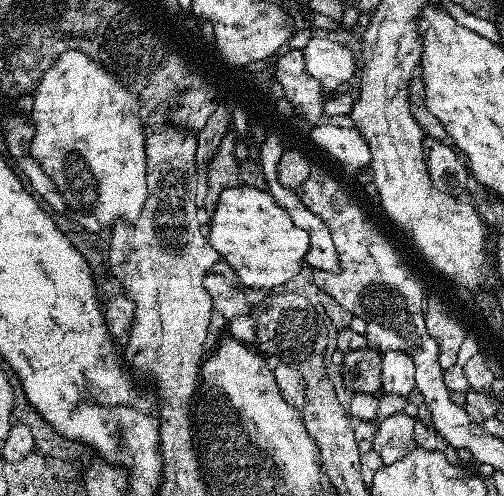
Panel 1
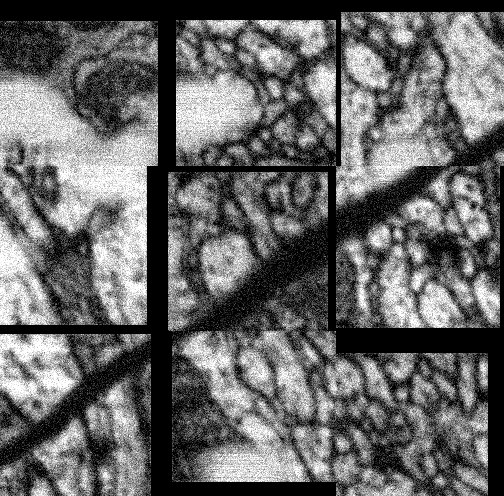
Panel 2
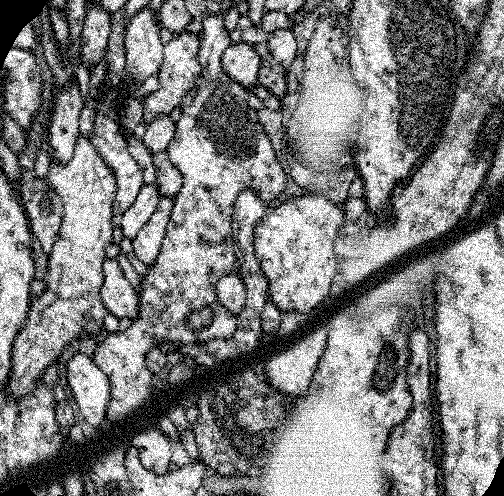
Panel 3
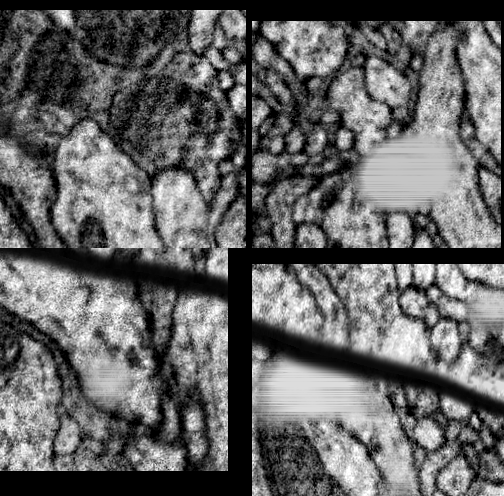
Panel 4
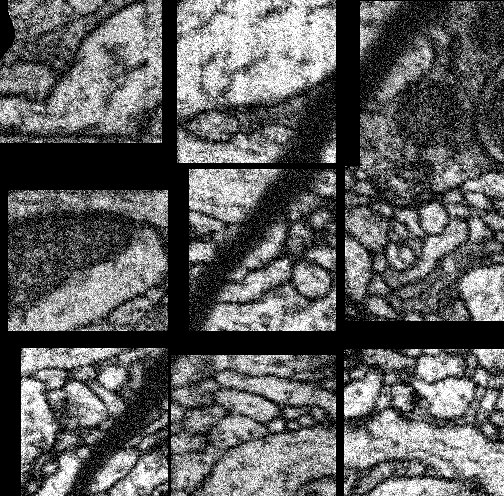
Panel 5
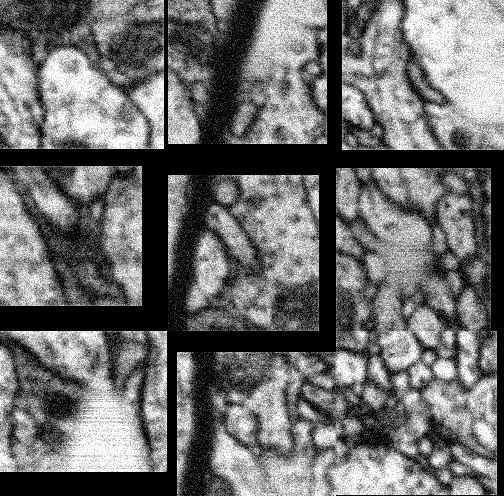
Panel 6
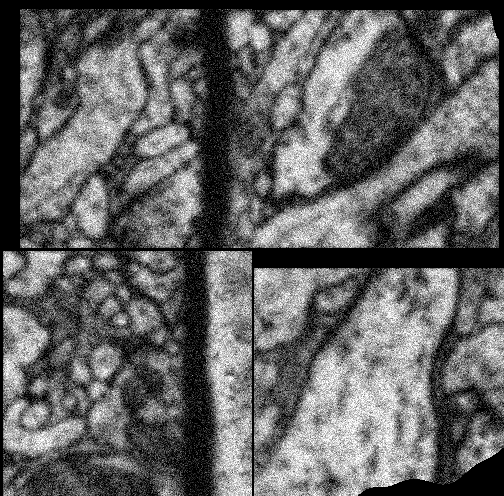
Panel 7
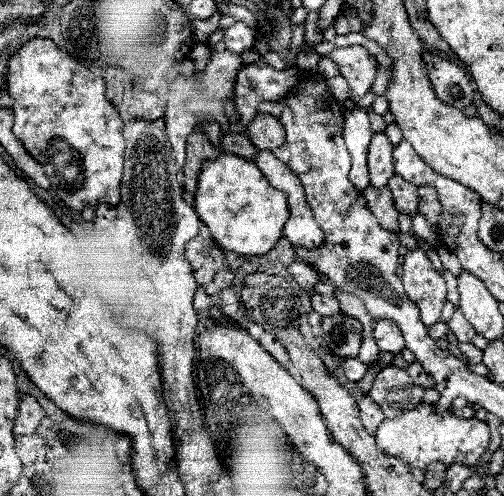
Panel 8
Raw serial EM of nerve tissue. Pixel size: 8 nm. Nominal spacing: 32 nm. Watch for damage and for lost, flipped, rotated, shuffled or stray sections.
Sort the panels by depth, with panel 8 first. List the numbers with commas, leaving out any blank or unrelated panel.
8, 5, 1, 7, 4, 3, 2, 6

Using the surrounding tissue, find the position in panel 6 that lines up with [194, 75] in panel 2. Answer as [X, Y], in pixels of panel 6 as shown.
[208, 29]

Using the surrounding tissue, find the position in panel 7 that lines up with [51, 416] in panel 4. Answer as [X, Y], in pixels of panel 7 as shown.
[487, 335]

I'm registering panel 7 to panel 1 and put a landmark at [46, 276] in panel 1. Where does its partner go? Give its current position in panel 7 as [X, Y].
[348, 380]

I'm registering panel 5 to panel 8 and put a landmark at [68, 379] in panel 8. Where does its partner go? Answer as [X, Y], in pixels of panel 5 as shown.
[114, 46]

